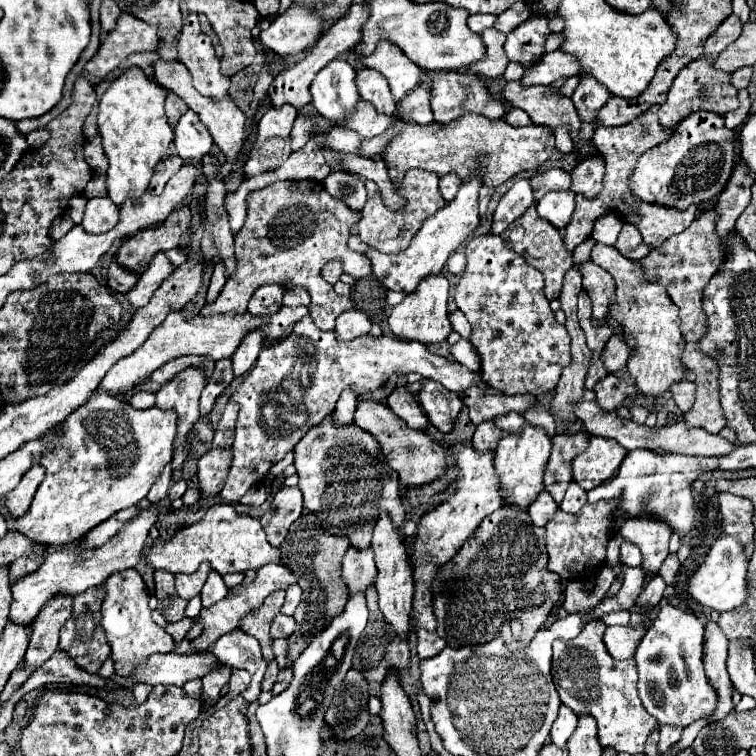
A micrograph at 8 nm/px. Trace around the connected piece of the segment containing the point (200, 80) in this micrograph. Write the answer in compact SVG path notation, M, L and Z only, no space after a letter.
M189 13L177 41L179 59L193 77L193 87L211 99L223 99L229 95L229 77L221 75L219 59L215 55L211 37L201 31L197 13Z

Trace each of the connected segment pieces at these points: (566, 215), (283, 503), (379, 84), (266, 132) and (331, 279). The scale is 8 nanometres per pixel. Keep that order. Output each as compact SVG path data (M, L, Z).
M553 191L537 201L537 215L549 221L555 229L565 229L575 209L575 195L571 191Z
M283 487L271 501L271 507L267 509L267 513L259 519L265 533L267 533L267 541L273 547L279 547L291 527L291 523L295 523L301 517L301 491L299 487Z
M363 69L357 73L357 89L365 101L371 101L379 113L393 115L397 101L393 99L385 77L375 69Z
M283 105L269 109L257 123L257 141L249 151L245 163L245 177L255 177L265 171L281 167L281 163L293 153L291 151L291 127L297 117L297 109Z
M331 261L331 263L327 263L327 265L321 269L321 277L323 277L327 283L331 283L331 285L335 285L335 283L339 281L341 273L343 273L341 261Z

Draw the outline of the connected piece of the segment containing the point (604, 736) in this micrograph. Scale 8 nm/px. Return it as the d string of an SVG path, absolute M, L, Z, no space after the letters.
M591 621L579 633L579 637L571 641L555 641L553 645L553 681L559 691L563 705L571 707L575 715L591 715L597 721L597 739L599 745L611 747L615 751L625 751L629 755L645 753L645 741L653 727L657 725L655 717L651 717L637 695L637 667L635 659L617 661L613 659L605 645L603 621Z

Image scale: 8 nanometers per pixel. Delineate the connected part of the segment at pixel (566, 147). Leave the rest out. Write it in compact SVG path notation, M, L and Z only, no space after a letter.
M567 127L555 129L555 149L561 151L561 153L571 153L573 151L573 143L571 143Z

